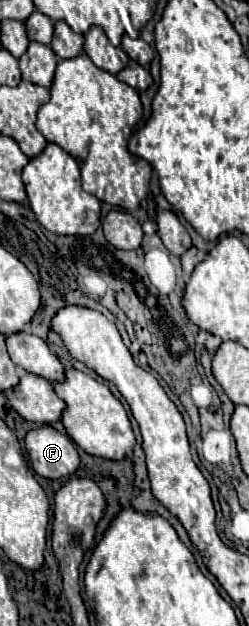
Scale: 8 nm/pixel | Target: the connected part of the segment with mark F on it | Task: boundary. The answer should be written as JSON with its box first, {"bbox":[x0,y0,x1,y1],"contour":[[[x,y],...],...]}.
{"bbox":[24,425,80,479],"contour":[[[50,425],[30,429],[26,433],[24,445],[32,469],[46,479],[70,477],[80,465],[74,441]]]}

